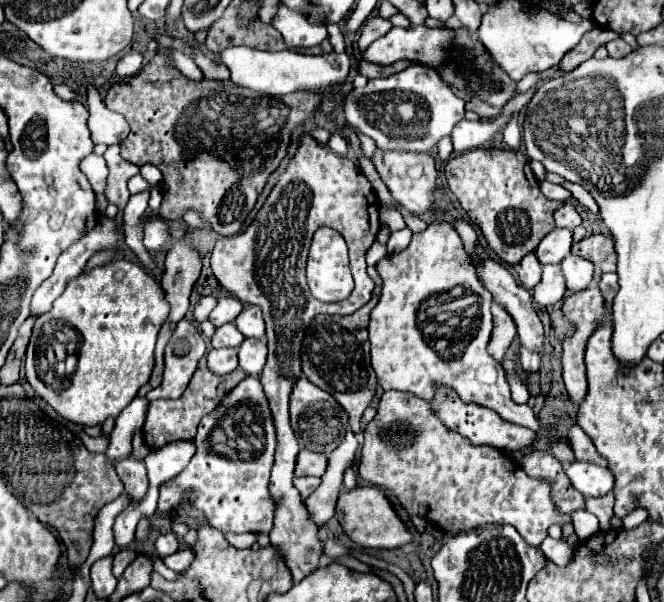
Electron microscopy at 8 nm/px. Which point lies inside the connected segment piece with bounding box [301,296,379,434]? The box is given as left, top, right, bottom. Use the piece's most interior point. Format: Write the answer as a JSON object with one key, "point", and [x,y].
{"point":[335,353]}

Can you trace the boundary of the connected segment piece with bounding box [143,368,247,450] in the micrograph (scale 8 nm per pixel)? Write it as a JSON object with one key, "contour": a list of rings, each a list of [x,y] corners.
{"contour":[[[197,368],[187,390],[183,392],[181,398],[177,400],[155,400],[149,404],[147,410],[147,418],[143,424],[143,438],[145,444],[153,450],[173,442],[173,440],[193,440],[195,432],[197,432],[197,424],[201,422],[201,418],[205,414],[209,414],[211,410],[215,410],[215,406],[219,406],[219,402],[243,380],[247,378],[247,374],[243,374],[243,370],[235,370],[227,376],[217,376],[213,374],[209,368]]]}

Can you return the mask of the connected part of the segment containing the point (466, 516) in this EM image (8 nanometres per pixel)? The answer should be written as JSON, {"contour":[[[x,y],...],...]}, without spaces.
{"contour":[[[389,390],[389,392],[383,392],[381,400],[379,400],[379,408],[377,408],[377,416],[367,424],[365,428],[365,442],[363,442],[363,450],[361,450],[361,462],[359,462],[359,474],[363,480],[379,486],[379,488],[385,488],[389,490],[391,494],[397,496],[397,500],[401,502],[401,506],[409,512],[409,514],[417,514],[417,516],[423,516],[427,522],[435,524],[435,526],[441,526],[441,530],[445,534],[459,534],[461,530],[471,530],[475,526],[483,526],[483,524],[511,524],[525,540],[527,544],[531,546],[539,546],[543,542],[543,538],[547,536],[547,530],[549,526],[553,524],[567,524],[571,522],[571,516],[565,516],[565,514],[559,514],[557,508],[555,508],[555,502],[553,502],[553,496],[551,496],[551,486],[547,482],[541,482],[541,480],[531,480],[519,464],[515,464],[511,460],[509,454],[503,454],[501,450],[497,448],[491,448],[491,446],[473,446],[467,438],[459,436],[457,432],[451,432],[447,426],[443,426],[443,422],[439,422],[437,416],[431,414],[431,408],[427,406],[427,402],[423,402],[421,398],[415,398],[413,394],[403,394],[403,392],[395,392],[395,390]]]}

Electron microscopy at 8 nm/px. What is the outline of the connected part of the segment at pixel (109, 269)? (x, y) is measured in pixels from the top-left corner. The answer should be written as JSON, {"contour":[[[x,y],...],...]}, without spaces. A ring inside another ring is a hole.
{"contour":[[[113,260],[105,266],[81,272],[67,282],[65,292],[55,300],[55,306],[37,318],[26,350],[26,378],[35,392],[65,420],[95,426],[105,422],[107,416],[119,416],[151,376],[155,342],[167,314],[169,302],[165,300],[161,284],[133,262]],[[52,320],[63,320],[83,336],[77,370],[69,378],[69,386],[61,392],[47,388],[36,370],[36,341],[44,324]]]}

